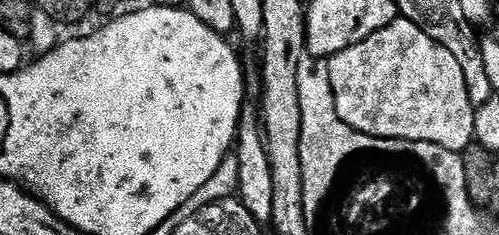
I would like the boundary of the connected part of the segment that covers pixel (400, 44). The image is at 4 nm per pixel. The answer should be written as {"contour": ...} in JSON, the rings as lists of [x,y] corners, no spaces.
{"contour":[[[397,17],[385,29],[331,56],[325,64],[340,120],[361,134],[381,139],[435,142],[445,149],[460,153],[476,138],[476,108],[471,106],[457,57],[453,57],[449,49],[430,39],[420,27],[413,25],[413,21]]]}

